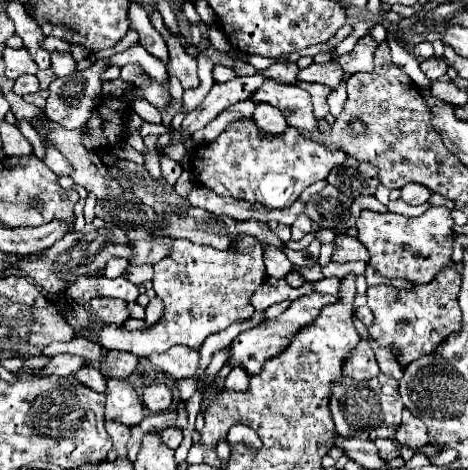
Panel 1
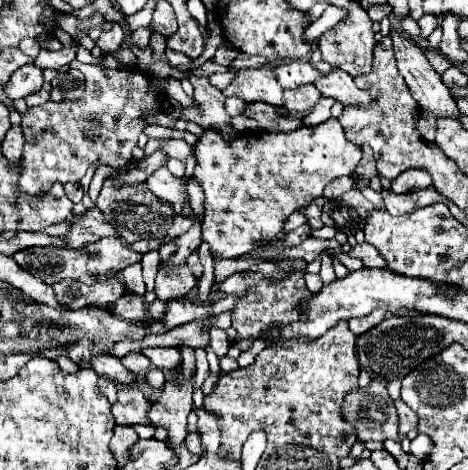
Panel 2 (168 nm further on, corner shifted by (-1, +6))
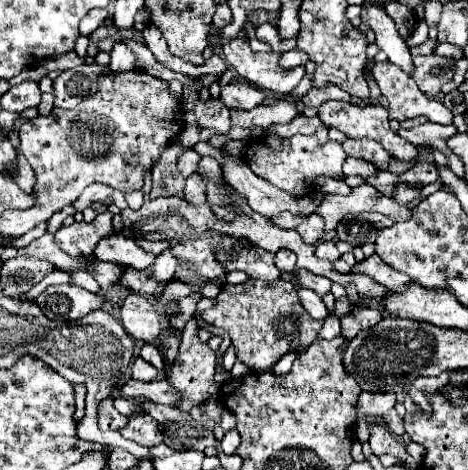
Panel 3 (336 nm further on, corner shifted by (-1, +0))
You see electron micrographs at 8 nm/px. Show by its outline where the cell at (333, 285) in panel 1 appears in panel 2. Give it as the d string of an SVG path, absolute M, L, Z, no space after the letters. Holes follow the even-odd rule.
M367 242L355 246L349 254L351 254L353 258L361 258L367 268L385 268L385 260L383 260L381 254L377 252L377 248L371 246L371 244L367 244Z

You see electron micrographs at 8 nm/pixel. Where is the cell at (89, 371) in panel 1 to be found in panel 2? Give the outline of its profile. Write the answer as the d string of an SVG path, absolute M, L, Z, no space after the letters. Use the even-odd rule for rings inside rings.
M99 376L99 380L97 380L97 384L99 384L99 390L101 390L101 394L113 404L115 400L117 400L117 384L113 382L113 380L107 380L105 376Z

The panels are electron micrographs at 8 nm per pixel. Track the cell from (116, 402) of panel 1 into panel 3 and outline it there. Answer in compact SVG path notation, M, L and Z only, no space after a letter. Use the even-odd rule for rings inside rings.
M135 416L129 420L129 424L125 428L121 428L121 434L141 446L159 446L163 442L161 438L161 430L157 420L153 420L151 416Z

